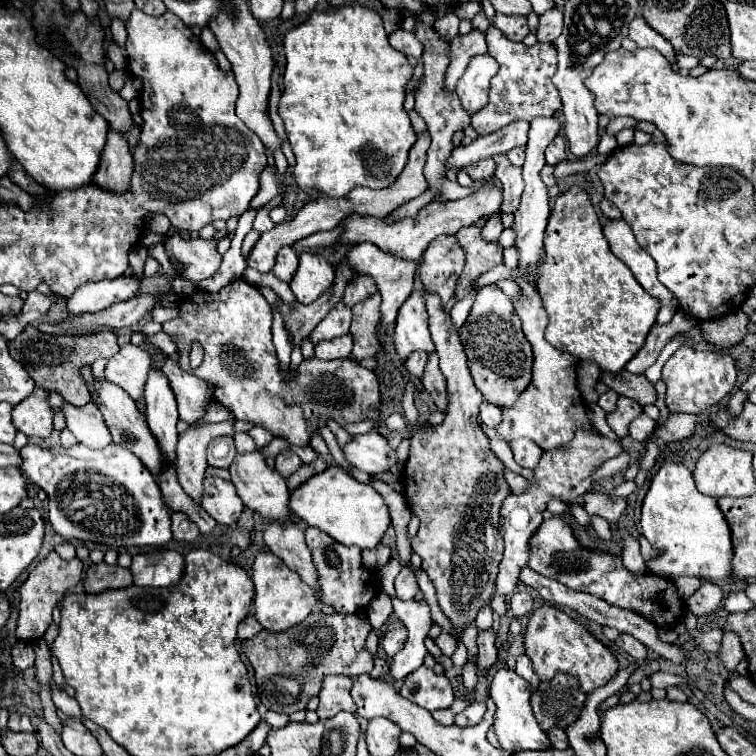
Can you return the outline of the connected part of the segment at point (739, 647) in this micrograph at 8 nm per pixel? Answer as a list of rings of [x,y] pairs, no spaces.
[[[731,630],[725,632],[725,636],[723,636],[723,648],[721,648],[721,654],[719,654],[721,662],[725,664],[725,668],[729,672],[735,672],[735,666],[739,664],[739,660],[743,656],[745,654],[743,654],[743,644],[739,642],[739,634],[735,634]]]

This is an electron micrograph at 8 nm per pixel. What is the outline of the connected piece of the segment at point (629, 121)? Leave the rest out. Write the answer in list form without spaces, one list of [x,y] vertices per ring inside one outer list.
[[[613,118],[609,124],[607,124],[607,132],[609,134],[617,134],[619,130],[623,130],[623,128],[635,128],[637,126],[637,122],[633,120],[633,118]]]

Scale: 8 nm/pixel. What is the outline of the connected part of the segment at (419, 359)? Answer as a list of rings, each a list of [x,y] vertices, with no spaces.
[[[415,352],[409,356],[407,360],[407,372],[411,376],[417,376],[417,378],[423,378],[423,372],[425,372],[425,364],[427,364],[427,354],[425,352]]]

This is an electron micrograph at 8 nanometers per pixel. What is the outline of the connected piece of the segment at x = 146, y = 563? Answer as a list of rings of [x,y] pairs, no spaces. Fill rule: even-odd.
[[[159,548],[133,556],[131,572],[137,586],[177,586],[183,578],[183,556],[177,550]]]

